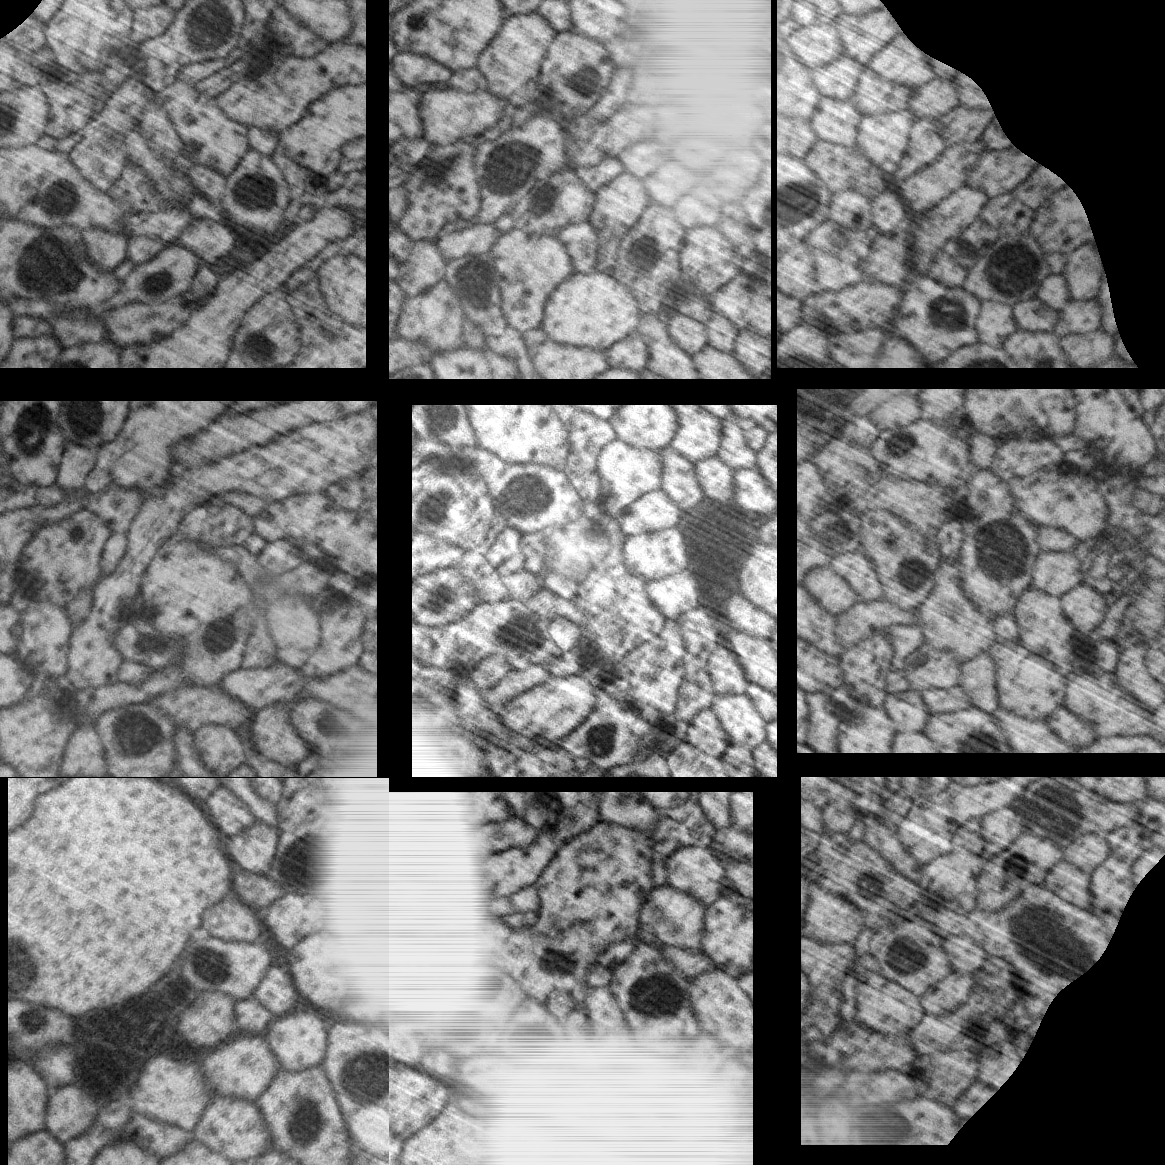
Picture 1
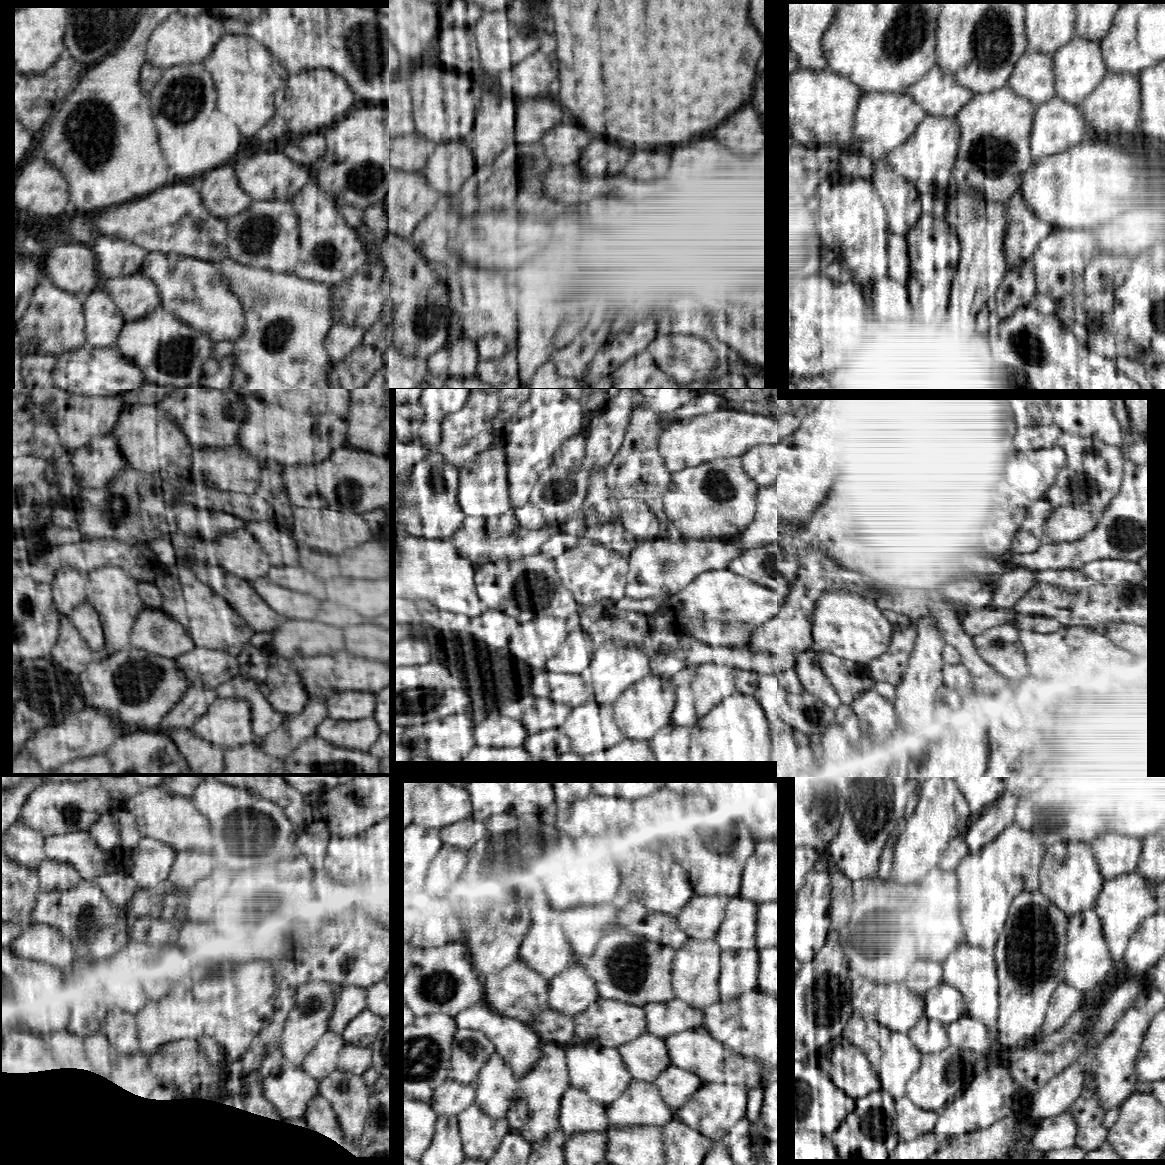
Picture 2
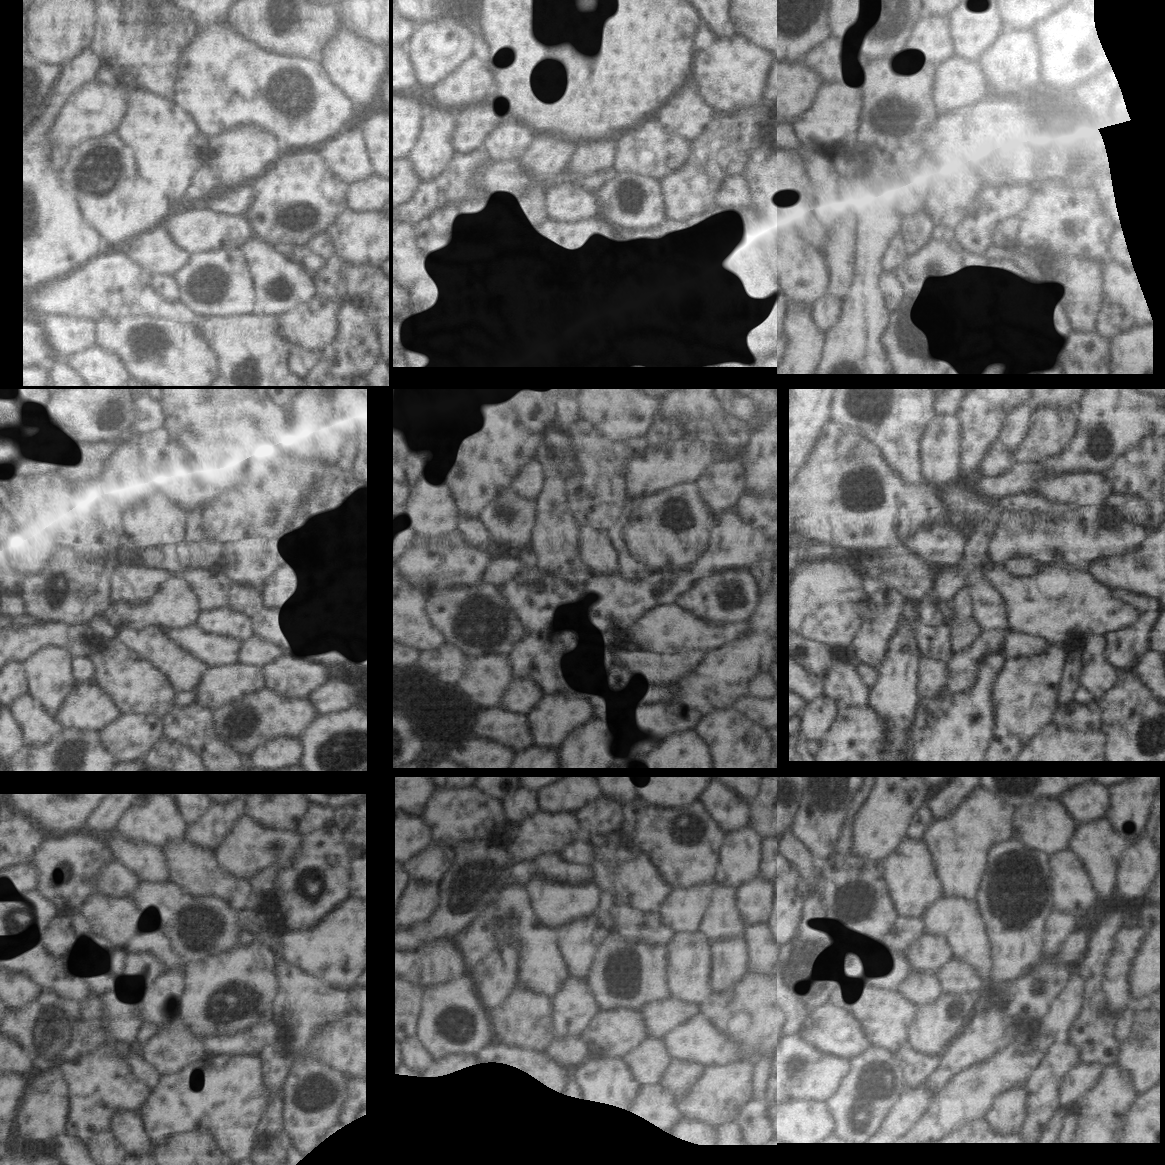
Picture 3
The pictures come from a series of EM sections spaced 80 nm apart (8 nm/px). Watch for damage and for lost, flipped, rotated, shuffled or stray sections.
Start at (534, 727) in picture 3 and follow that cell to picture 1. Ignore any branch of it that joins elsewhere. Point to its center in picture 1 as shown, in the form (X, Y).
(628, 474)

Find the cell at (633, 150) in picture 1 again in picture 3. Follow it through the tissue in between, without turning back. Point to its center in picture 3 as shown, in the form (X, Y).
(754, 900)

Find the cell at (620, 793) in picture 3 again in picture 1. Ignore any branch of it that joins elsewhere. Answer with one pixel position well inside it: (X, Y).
(633, 352)

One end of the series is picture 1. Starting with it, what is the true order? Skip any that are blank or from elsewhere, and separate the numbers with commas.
1, 2, 3

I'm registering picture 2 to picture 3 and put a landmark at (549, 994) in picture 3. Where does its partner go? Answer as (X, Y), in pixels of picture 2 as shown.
(544, 971)

